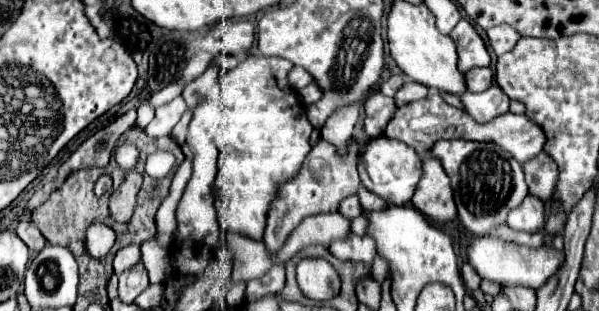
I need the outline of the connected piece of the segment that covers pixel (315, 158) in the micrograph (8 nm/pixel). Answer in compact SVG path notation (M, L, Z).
M320 139L312 147L312 151L306 155L306 161L298 173L298 179L282 185L278 201L274 201L274 205L270 207L266 237L264 237L264 245L266 245L268 253L278 253L278 249L286 243L292 229L296 229L304 217L336 211L344 197L356 195L358 185L360 185L360 177L358 177L358 169L356 169L358 155L360 155L360 145L356 141L348 143L346 155L340 155L336 145L332 145L324 139Z

